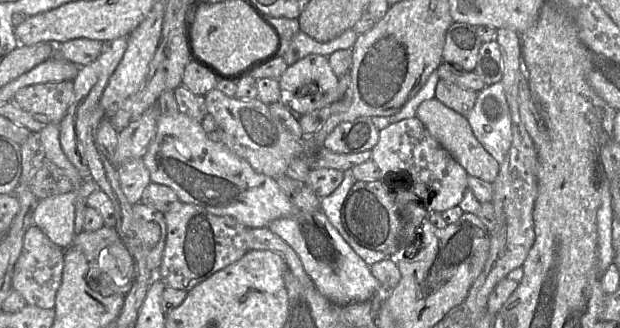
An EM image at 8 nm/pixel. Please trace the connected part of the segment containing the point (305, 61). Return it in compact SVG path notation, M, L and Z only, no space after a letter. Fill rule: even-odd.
M310 54L298 60L294 64L289 65L278 81L284 95L290 95L297 91L299 92L300 89L304 91L307 86L309 86L311 91L310 86L314 86L314 88L316 88L316 84L320 93L327 94L332 89L338 87L339 77L337 77L332 70L328 61L328 56Z

